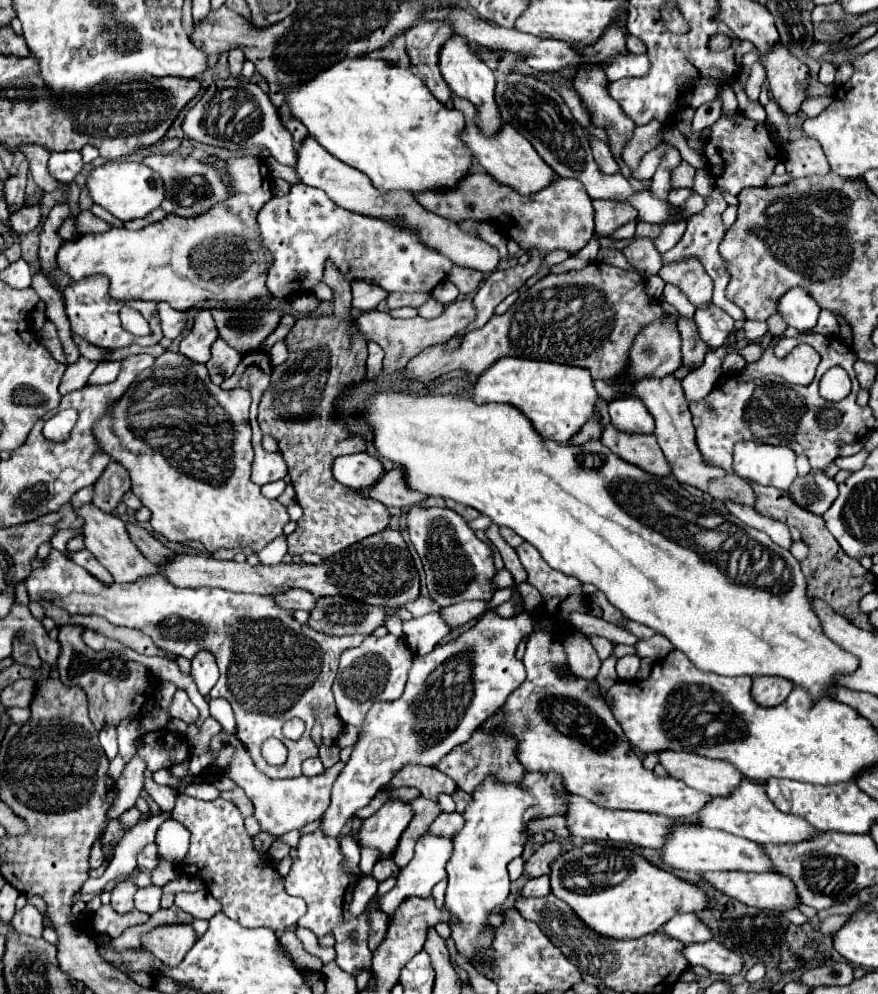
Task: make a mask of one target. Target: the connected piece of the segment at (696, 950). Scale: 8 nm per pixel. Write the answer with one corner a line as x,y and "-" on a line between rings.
710,940
700,944
690,944
684,948
684,956
692,966
704,966
712,974
722,974
726,978
736,976
744,968
742,956
724,948
724,944

